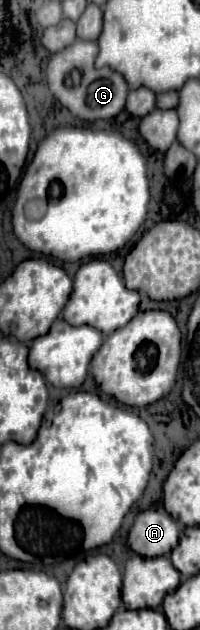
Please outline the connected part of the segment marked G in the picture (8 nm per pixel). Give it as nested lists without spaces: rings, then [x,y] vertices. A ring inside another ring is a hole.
[[[76,39],[68,49],[54,53],[46,67],[46,79],[48,79],[50,91],[54,93],[54,97],[64,107],[68,107],[76,117],[86,119],[86,121],[116,117],[124,109],[124,101],[128,95],[128,85],[120,73],[112,71],[110,67],[104,67],[104,69],[94,67],[96,55],[98,55],[98,45],[94,41]],[[74,69],[78,69],[82,73],[82,79],[78,85],[70,83],[70,73]]]

